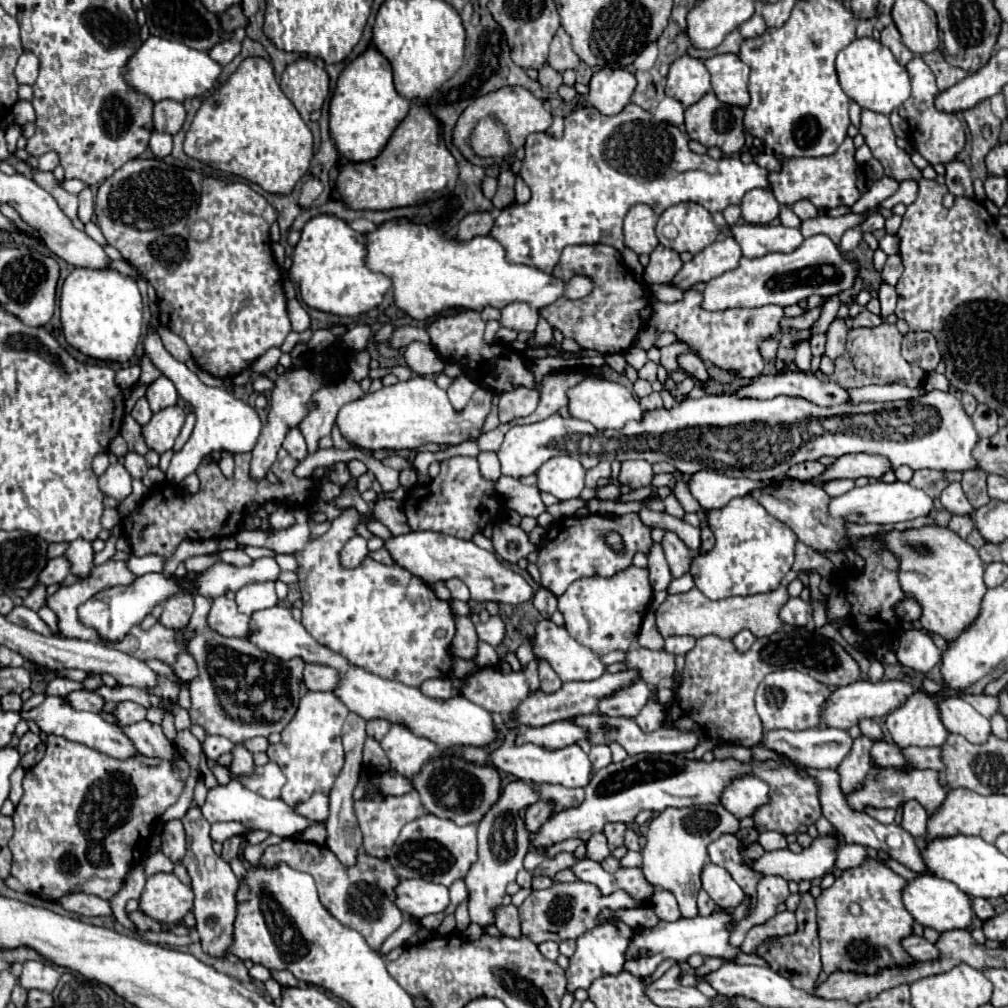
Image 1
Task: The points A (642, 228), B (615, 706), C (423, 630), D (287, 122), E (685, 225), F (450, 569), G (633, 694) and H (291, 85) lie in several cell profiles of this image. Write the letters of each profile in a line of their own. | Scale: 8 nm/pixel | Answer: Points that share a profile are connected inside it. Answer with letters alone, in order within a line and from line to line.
A
B G
C
D
E
F
H

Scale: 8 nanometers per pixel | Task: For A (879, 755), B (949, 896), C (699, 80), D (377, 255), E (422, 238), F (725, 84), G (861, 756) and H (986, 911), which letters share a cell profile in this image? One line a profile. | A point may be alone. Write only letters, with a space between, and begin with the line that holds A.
A
B
C
D E
F
G
H

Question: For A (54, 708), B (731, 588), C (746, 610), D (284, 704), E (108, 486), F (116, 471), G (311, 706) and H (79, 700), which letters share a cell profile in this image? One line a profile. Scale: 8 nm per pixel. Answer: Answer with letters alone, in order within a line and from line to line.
A
B
C
D
E F
G
H

